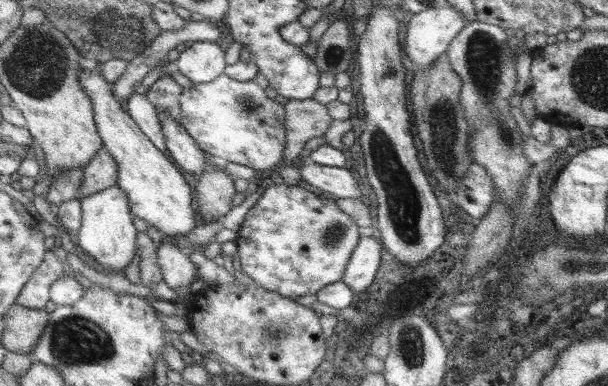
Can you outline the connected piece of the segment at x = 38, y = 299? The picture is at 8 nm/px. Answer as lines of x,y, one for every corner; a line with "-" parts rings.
48,249
45,252
45,256
42,260
42,264
38,266
34,273
31,275
30,280
26,282
26,285
22,288
16,303
23,307
30,307
31,309
44,309
46,304
49,302
49,289
50,286
57,282
60,278
65,276
64,266
62,262
58,259
54,251

